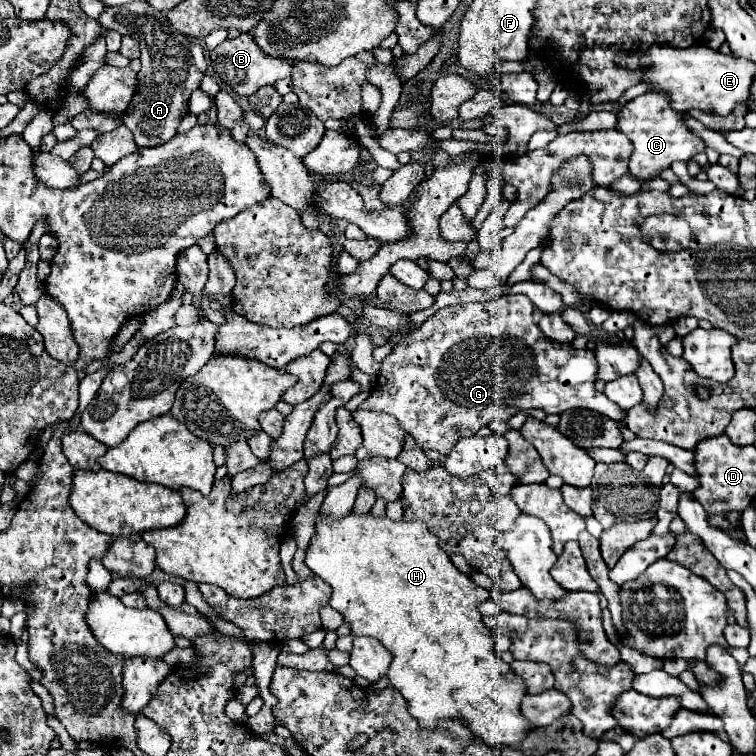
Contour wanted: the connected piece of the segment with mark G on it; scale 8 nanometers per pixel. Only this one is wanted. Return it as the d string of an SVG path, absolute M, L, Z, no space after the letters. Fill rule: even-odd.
M526 295L496 297L486 303L462 303L436 311L416 331L394 347L380 363L376 387L358 409L380 411L396 417L398 425L408 431L422 449L434 449L448 455L458 439L472 437L492 419L508 421L518 411L544 409L546 413L562 413L568 409L594 409L614 421L624 417L624 411L594 389L596 359L592 349L576 349L572 343L556 343L548 339L532 319L532 303Z

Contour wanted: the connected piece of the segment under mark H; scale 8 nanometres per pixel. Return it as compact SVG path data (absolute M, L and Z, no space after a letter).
M354 513L348 519L316 521L316 533L306 551L306 565L332 587L330 605L350 623L352 635L370 635L392 653L386 677L404 695L408 711L420 727L436 731L442 721L460 719L486 745L508 745L514 749L536 729L520 711L526 683L496 655L496 637L482 623L478 611L478 605L490 599L490 591L478 587L452 565L426 523L376 519L372 515L358 517Z

